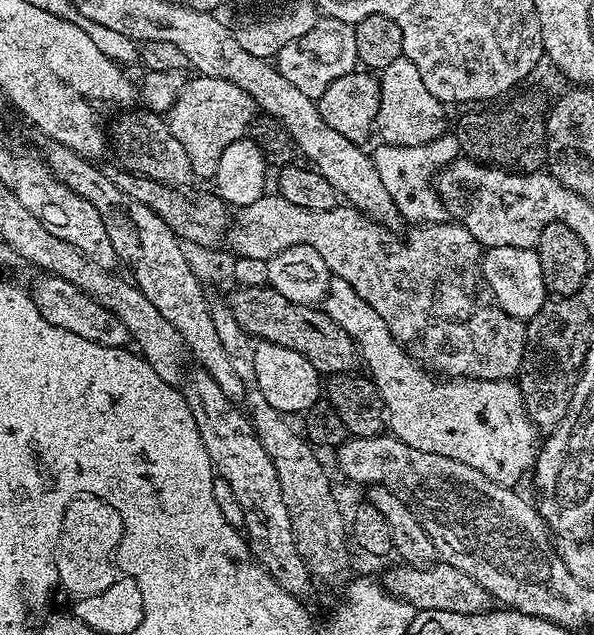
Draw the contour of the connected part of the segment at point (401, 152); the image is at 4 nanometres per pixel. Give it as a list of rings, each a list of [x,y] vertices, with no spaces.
[[[446,133],[437,139],[423,141],[384,141],[379,145],[381,147],[373,150],[371,157],[378,169],[378,177],[382,177],[394,205],[400,211],[400,219],[409,219],[412,225],[445,222],[449,214],[440,194],[436,192],[434,176],[440,168],[448,167],[461,158],[456,134]]]

